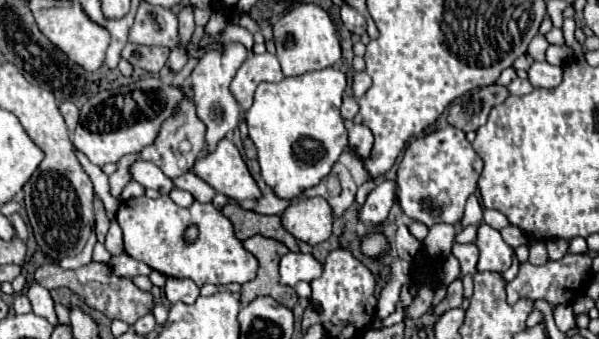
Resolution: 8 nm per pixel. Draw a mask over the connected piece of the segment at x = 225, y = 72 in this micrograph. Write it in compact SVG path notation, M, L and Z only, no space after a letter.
M226 43L224 51L210 51L206 53L198 65L194 67L192 75L190 75L190 87L192 87L192 99L196 103L198 109L198 117L200 121L206 125L206 151L204 153L212 153L218 145L218 141L222 141L236 125L238 125L238 115L240 115L240 107L238 101L232 97L230 93L230 83L234 79L234 73L238 71L238 67L244 63L248 51L244 45L240 43Z

